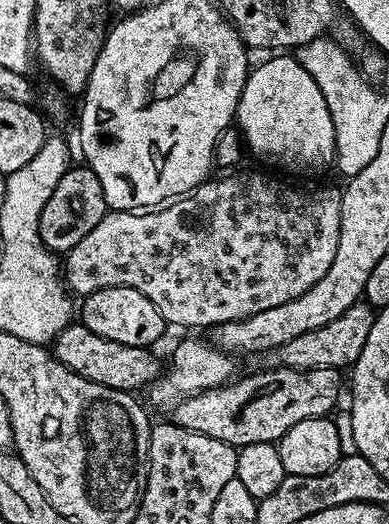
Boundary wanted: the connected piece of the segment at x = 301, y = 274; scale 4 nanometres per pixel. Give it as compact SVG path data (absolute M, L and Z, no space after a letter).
M241 172L236 174L225 174L222 180L210 178L205 183L194 188L187 196L182 196L170 203L168 206L158 207L156 210L142 210L140 212L114 212L106 211L105 216L95 226L95 230L89 233L63 260L63 279L68 291L74 297L84 298L95 294L95 290L104 288L134 288L139 290L159 310L159 314L165 319L166 325L178 324L181 328L206 328L212 329L223 322L242 320L251 314L259 314L263 310L271 310L275 306L283 306L283 302L291 302L299 298L311 286L315 286L327 270L335 262L335 252L339 250L339 230L341 229L341 192L333 188L313 188L306 196L297 200L297 208L293 208L293 188L276 180L273 176L264 176L261 172Z

